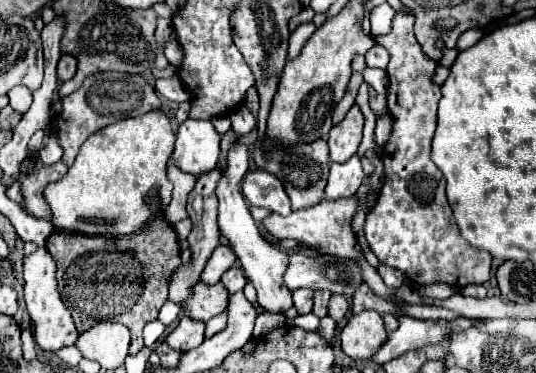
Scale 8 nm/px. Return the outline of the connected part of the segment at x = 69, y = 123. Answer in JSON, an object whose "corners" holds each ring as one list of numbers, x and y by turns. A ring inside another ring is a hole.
{"corners":[[99,72,99,74,85,78,83,86,77,92,63,98,61,114,57,114,49,124,63,148,61,162,65,166,71,166,81,144,93,132,97,132,113,122,133,118,133,116,139,116,139,114,145,114,145,112,151,112,157,108,161,108,161,100,155,94,155,90,143,80,143,76,131,76,131,74,121,74,121,72,117,72,117,74,115,72]]}

